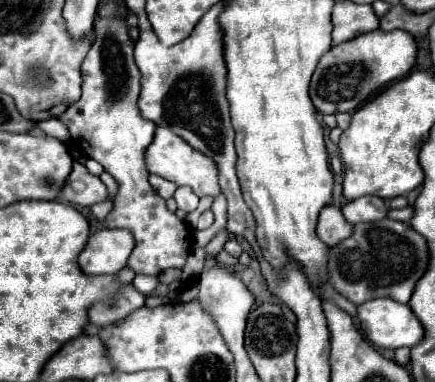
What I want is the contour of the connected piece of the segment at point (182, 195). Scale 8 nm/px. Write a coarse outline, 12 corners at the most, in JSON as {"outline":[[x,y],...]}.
{"outline":[[177,187],[177,207],[191,213],[199,197],[189,187]]}

